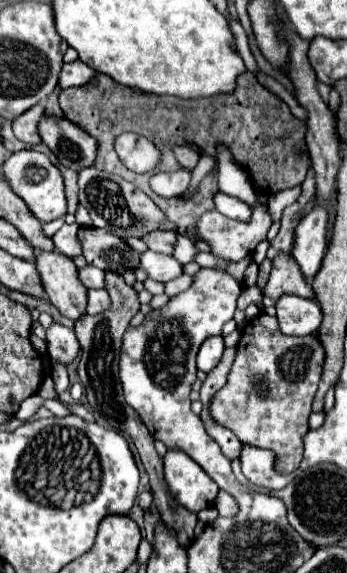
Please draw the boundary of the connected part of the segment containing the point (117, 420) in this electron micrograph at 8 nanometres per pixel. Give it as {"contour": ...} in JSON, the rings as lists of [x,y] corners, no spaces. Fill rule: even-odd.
{"contour":[[[108,270],[108,272],[104,272],[104,280],[106,280],[106,292],[110,294],[110,300],[112,300],[110,308],[104,310],[104,314],[96,314],[96,316],[84,314],[84,318],[76,320],[76,326],[74,326],[76,336],[80,340],[80,346],[82,346],[82,354],[80,354],[80,362],[78,362],[78,376],[84,384],[84,392],[86,392],[90,408],[94,412],[98,412],[100,416],[104,416],[110,422],[112,428],[118,428],[120,432],[126,432],[132,438],[132,442],[134,442],[134,446],[140,454],[140,460],[144,464],[144,470],[150,476],[154,504],[160,510],[160,518],[170,528],[174,528],[178,532],[180,544],[184,548],[188,548],[190,542],[194,540],[196,514],[192,514],[192,512],[188,512],[188,508],[180,506],[174,500],[172,492],[168,490],[168,484],[164,480],[164,470],[162,470],[162,458],[154,450],[154,438],[148,432],[148,428],[144,426],[144,422],[140,422],[140,416],[136,414],[136,410],[132,410],[132,406],[128,406],[124,402],[122,386],[120,386],[120,380],[118,380],[118,356],[120,356],[122,336],[124,336],[124,330],[128,328],[132,316],[140,310],[140,302],[138,302],[136,290],[130,288],[120,274],[112,274]]]}

